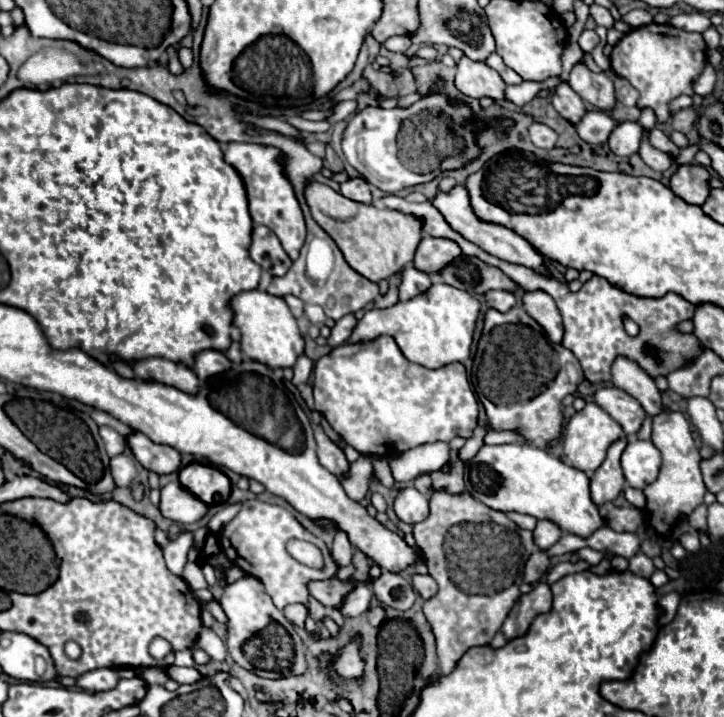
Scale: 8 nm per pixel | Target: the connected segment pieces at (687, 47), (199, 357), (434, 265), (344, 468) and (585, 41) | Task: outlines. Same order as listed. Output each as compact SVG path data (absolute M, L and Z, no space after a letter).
M648 24L624 34L610 54L610 66L640 92L638 106L654 108L658 122L666 122L670 118L668 102L680 94L694 94L692 82L702 72L704 58L706 44L700 34L684 32L668 24Z
M204 350L204 352L196 354L192 370L202 380L202 378L208 378L208 376L220 374L222 370L226 370L226 366L230 366L230 360L222 352L218 352L218 350Z
M424 236L422 242L418 244L418 250L414 256L414 266L418 266L418 270L438 272L438 270L442 270L442 266L446 266L446 262L452 262L460 254L462 254L462 250L454 240Z
M314 424L314 436L316 436L316 444L318 444L316 454L318 454L320 464L322 464L328 472L332 472L334 476L344 476L344 474L348 474L350 462L346 460L342 448L338 448L338 446L326 436L326 432L322 430L320 424Z
M584 30L582 36L578 38L578 44L584 52L592 52L592 48L598 44L598 36L594 30Z

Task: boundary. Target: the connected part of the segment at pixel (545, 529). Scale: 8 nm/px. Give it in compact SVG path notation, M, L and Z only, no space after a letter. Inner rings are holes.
M540 520L538 526L534 528L534 542L540 550L548 550L552 544L556 544L562 536L562 530L558 530L558 526L554 526L554 522L546 522Z

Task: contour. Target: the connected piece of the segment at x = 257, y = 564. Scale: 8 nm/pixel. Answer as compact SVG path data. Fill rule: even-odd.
M250 500L248 506L242 506L240 512L232 518L232 522L228 522L222 528L220 546L222 546L222 552L228 556L228 560L232 564L242 568L246 574L258 578L266 586L266 592L270 594L272 602L280 610L284 610L288 604L294 604L294 602L308 604L306 582L332 578L338 570L334 560L330 562L330 552L320 538L316 538L312 532L308 532L288 510L284 510L276 504L266 506L264 502L258 502L258 500ZM290 538L300 538L300 540L316 544L320 548L322 556L324 556L324 568L322 570L308 568L308 566L300 564L298 560L294 560L286 552L286 542Z

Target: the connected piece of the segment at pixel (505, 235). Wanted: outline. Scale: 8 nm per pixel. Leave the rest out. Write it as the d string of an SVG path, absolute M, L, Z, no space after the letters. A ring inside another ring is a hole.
M454 186L454 190L450 194L442 194L438 192L436 198L432 200L432 204L444 214L446 222L456 230L460 232L466 240L478 244L482 250L486 250L488 254L492 256L498 256L500 260L506 260L506 262L512 262L512 264L520 264L520 266L526 266L530 270L534 270L536 274L540 276L546 276L546 278L552 278L552 274L548 272L546 264L544 264L544 256L530 244L526 242L522 236L514 234L512 230L504 228L504 226L498 226L498 224L492 224L492 222L484 222L480 220L474 210L472 210L472 204L470 204L470 196L468 196L468 190L462 188L462 186Z

